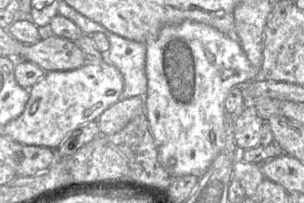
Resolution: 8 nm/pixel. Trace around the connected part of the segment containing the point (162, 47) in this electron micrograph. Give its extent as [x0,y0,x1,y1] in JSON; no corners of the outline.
[144,20,260,178]

